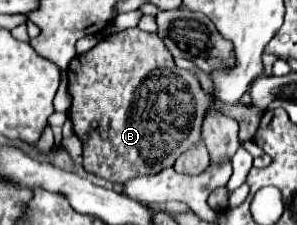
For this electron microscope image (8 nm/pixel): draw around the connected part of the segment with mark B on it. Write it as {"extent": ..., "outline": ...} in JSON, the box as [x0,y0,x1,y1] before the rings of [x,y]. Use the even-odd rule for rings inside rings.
{"extent":[68,27,262,183],"outline":[[[138,27],[120,31],[116,35],[104,37],[96,47],[92,47],[84,55],[76,55],[68,67],[68,89],[72,95],[70,119],[74,123],[74,131],[78,137],[84,139],[84,169],[104,177],[114,183],[126,183],[128,179],[158,173],[164,167],[174,165],[174,161],[190,149],[194,143],[202,141],[202,121],[208,109],[221,108],[220,111],[238,121],[240,125],[240,141],[250,141],[258,131],[262,111],[246,105],[224,105],[214,103],[204,92],[198,77],[192,71],[180,69],[174,63],[170,51],[162,45],[156,33],[140,31]],[[98,121],[98,129],[90,131],[90,123]]]}

